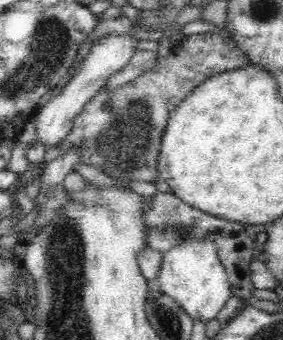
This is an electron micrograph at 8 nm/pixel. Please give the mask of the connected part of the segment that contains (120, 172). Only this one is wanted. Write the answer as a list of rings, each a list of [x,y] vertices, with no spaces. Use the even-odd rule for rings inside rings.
[[[205,33],[186,35],[169,54],[160,59],[160,63],[152,69],[145,71],[142,75],[135,77],[132,81],[126,83],[122,87],[113,90],[102,90],[94,95],[82,112],[74,117],[72,130],[65,138],[67,145],[78,146],[78,148],[86,148],[81,161],[92,165],[92,167],[103,171],[106,176],[124,181],[136,182],[138,186],[151,189],[156,179],[159,177],[157,171],[158,157],[161,149],[164,130],[166,130],[169,113],[177,109],[182,100],[204,79],[220,73],[220,71],[228,71],[228,69],[238,69],[244,65],[250,64],[249,57],[246,52],[242,51],[232,38],[226,38],[222,34]],[[104,103],[110,103],[110,111],[104,109]]]

